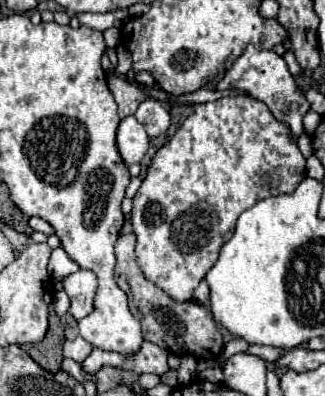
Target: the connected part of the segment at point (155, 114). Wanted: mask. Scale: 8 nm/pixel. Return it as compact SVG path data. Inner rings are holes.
M146 98L138 106L134 116L146 128L150 138L156 138L156 136L164 134L168 130L168 126L170 126L170 114L168 114L166 106L156 98Z

